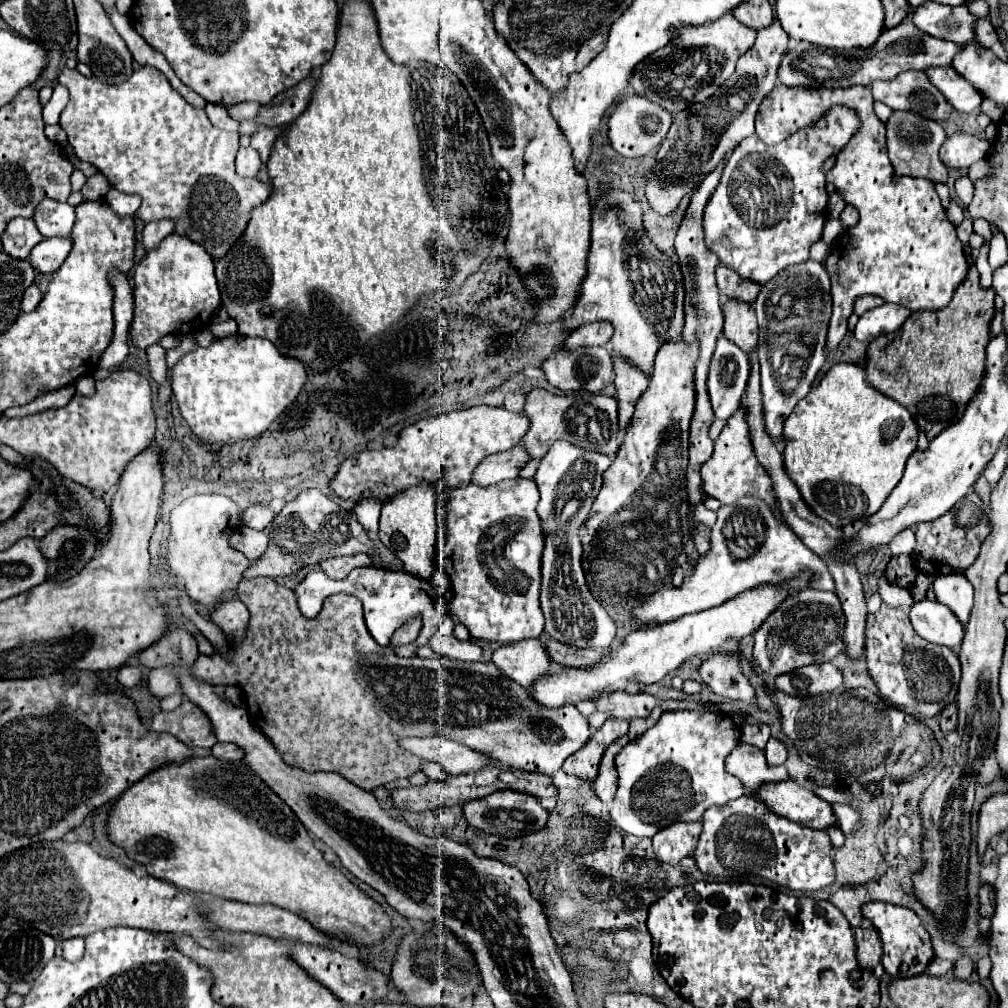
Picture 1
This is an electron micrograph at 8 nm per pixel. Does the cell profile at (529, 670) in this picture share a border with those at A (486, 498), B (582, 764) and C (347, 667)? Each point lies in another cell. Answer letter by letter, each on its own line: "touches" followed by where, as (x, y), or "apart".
A: touches (517, 641)
B: apart
C: touches (507, 675)

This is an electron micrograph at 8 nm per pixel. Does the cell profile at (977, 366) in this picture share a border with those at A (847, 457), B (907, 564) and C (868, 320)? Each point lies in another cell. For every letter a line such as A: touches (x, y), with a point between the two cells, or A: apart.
A: touches (891, 397)
B: apart
C: touches (892, 332)

